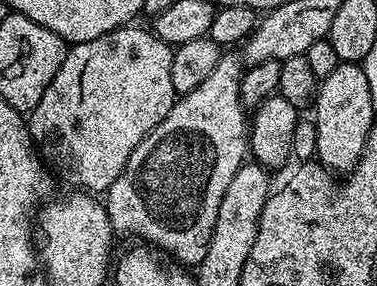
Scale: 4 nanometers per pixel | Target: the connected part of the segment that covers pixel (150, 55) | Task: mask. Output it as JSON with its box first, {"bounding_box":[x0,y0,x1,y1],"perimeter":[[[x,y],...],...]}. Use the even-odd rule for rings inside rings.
{"bounding_box":[27,24,178,192],"perimeter":[[[137,24],[120,26],[94,40],[77,42],[65,53],[58,76],[50,80],[50,88],[27,115],[28,130],[41,158],[57,175],[61,174],[72,188],[85,192],[107,192],[118,180],[130,152],[142,144],[148,133],[170,112],[178,97],[174,80],[170,80],[173,47]]]}

